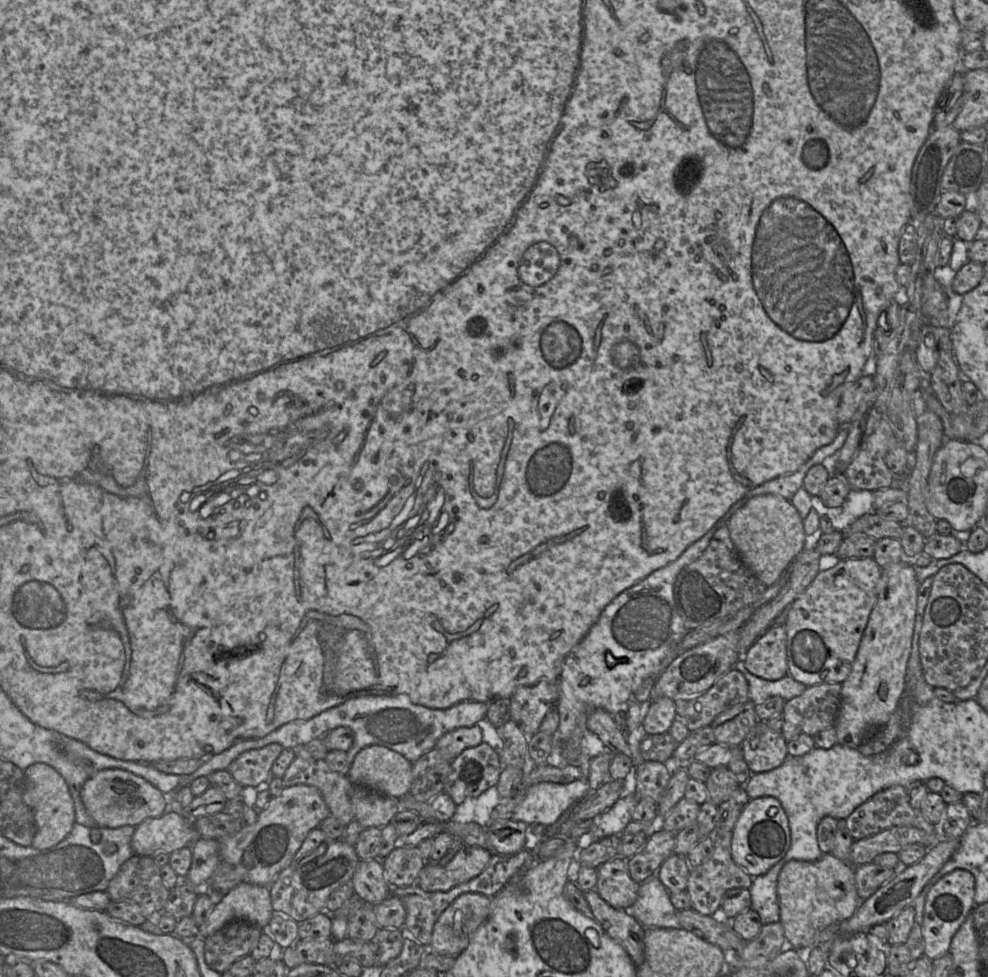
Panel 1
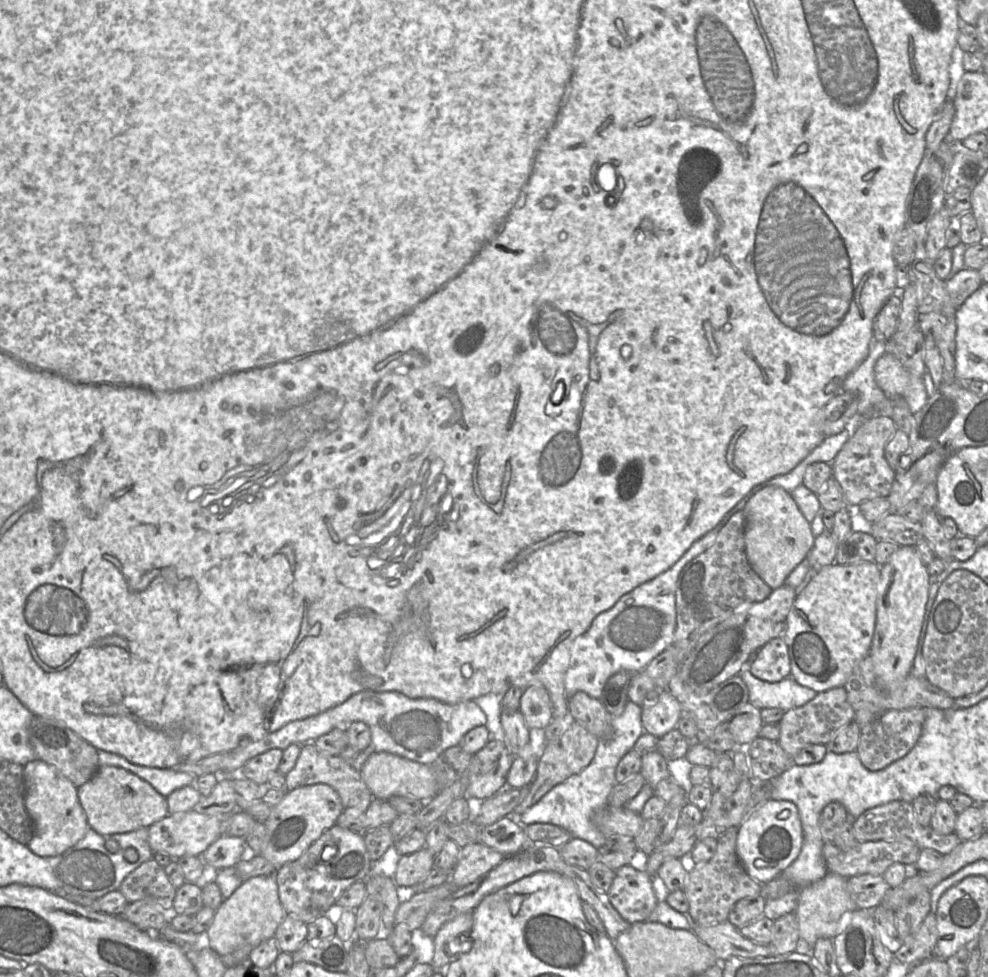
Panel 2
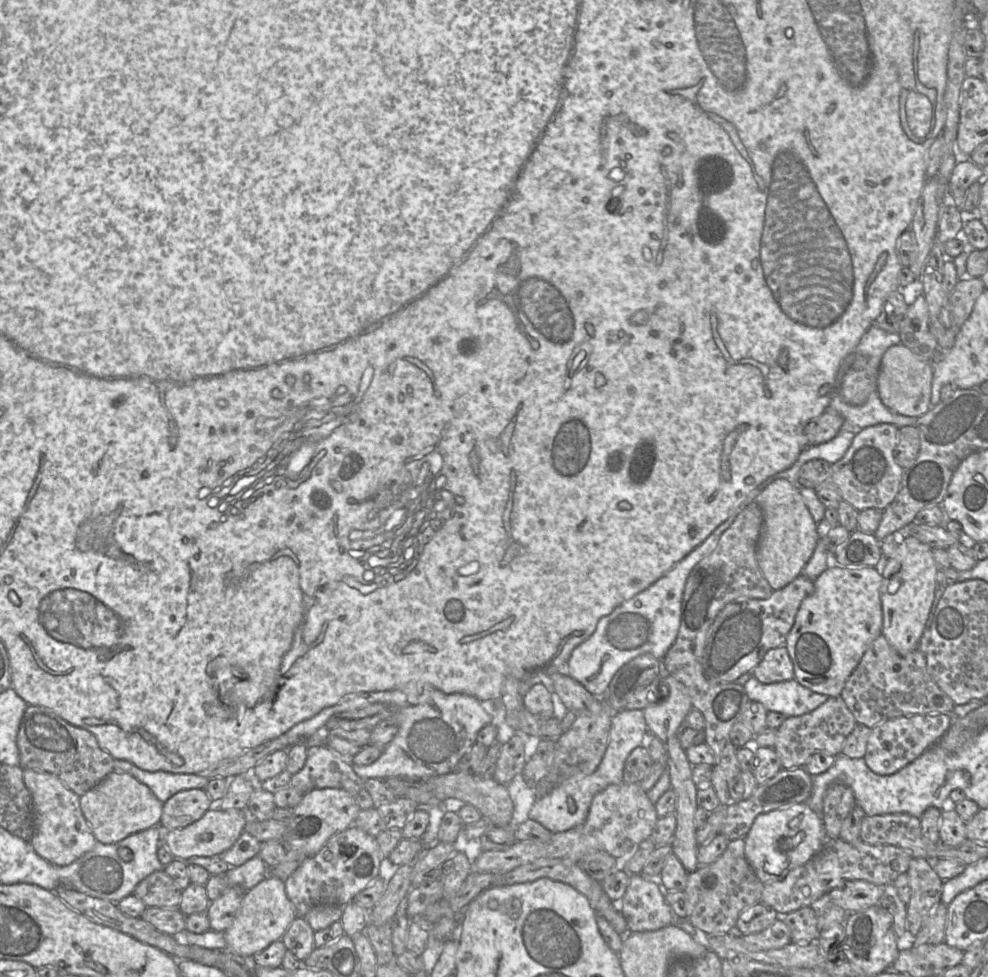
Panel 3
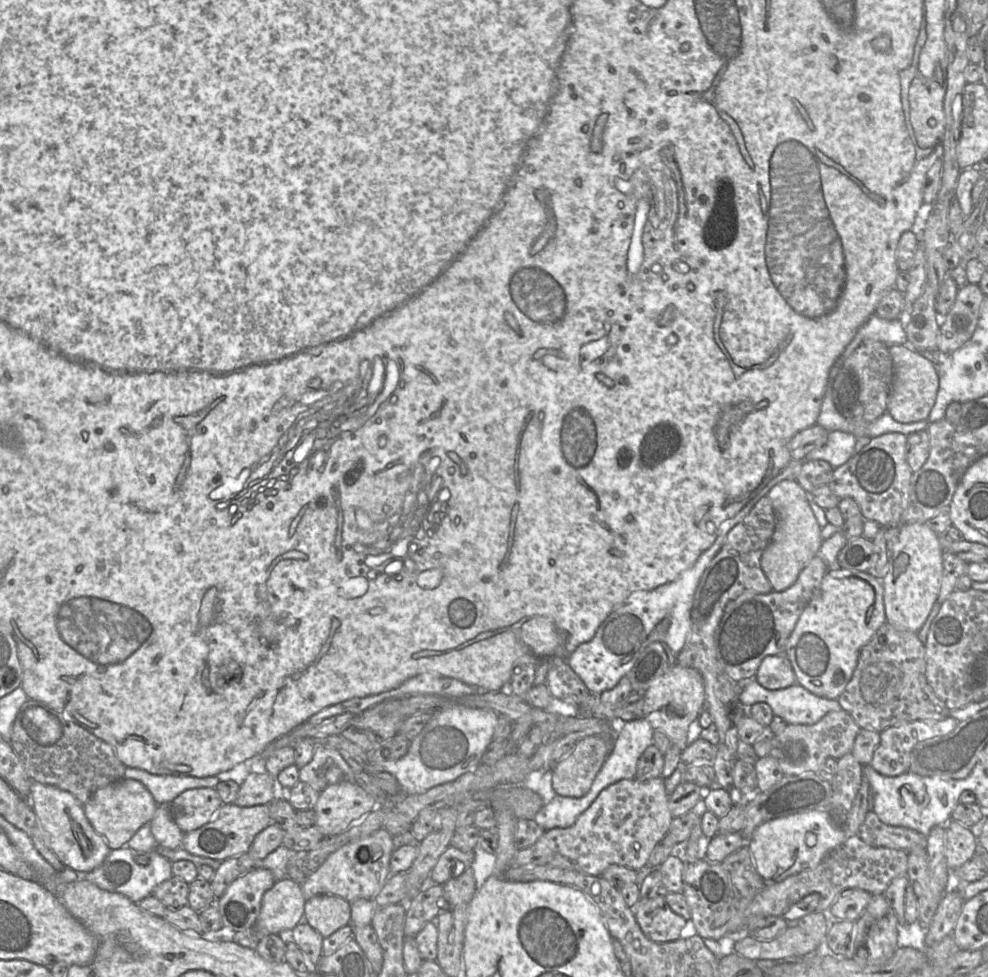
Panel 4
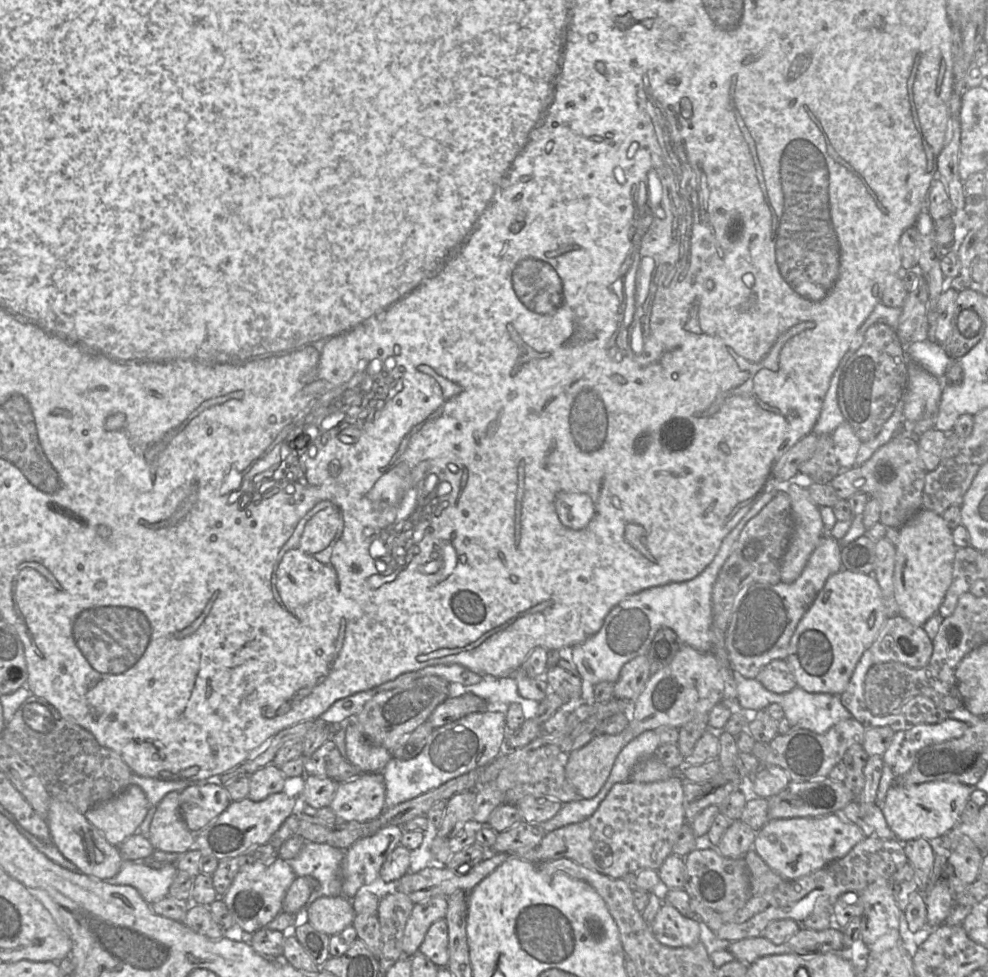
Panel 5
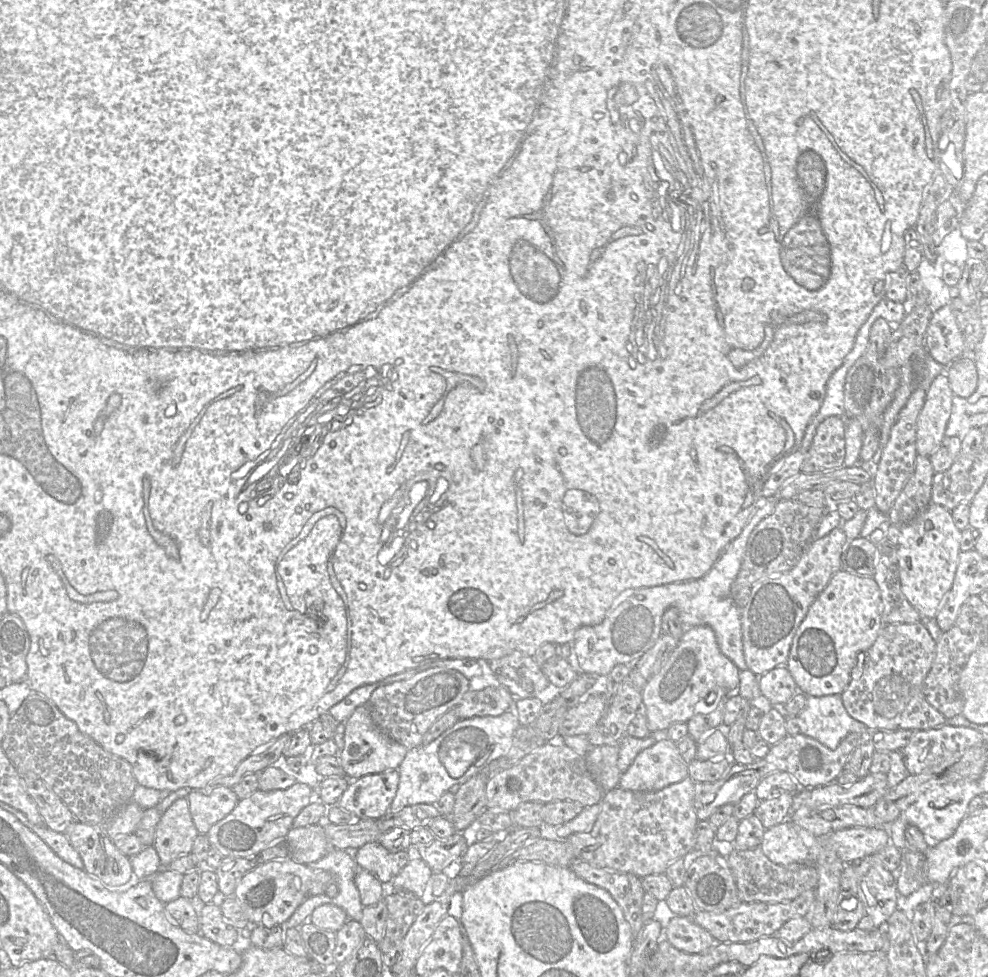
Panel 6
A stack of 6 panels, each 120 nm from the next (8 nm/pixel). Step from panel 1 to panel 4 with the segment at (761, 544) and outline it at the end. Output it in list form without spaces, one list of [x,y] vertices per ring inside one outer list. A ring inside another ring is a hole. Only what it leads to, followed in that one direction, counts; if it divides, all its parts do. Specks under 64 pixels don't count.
[[[785,479],[767,494],[776,513],[777,523],[772,539],[761,556],[761,568],[774,591],[792,586],[800,572],[818,554],[823,542],[821,527],[812,511],[809,493],[795,479]]]

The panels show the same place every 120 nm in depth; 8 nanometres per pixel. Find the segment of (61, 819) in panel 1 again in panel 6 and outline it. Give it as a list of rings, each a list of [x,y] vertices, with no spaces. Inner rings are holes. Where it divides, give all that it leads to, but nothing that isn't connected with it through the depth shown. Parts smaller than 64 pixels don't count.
[[[75,821],[63,834],[79,853],[87,873],[97,876],[107,886],[125,885],[133,878],[130,858],[114,845],[103,826],[88,825]]]

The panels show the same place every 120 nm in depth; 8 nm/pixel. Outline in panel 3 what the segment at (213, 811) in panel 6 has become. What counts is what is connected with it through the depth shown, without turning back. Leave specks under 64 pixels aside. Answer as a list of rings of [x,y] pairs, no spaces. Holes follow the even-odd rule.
[[[193,788],[174,794],[163,803],[160,825],[167,829],[180,829],[199,820],[212,806],[205,789]]]

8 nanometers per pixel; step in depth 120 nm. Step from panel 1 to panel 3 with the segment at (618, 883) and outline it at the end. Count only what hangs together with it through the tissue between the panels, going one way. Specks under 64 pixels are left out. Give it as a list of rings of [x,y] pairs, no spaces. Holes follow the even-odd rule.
[[[641,874],[630,875],[623,898],[614,903],[624,916],[629,932],[656,931],[683,919],[676,918],[658,880],[649,880]]]

